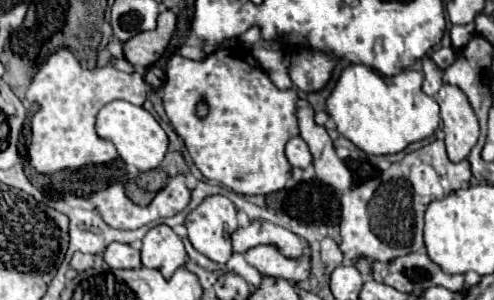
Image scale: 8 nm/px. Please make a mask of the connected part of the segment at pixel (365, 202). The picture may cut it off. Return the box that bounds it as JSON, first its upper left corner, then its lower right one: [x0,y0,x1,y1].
[340,138,470,276]

